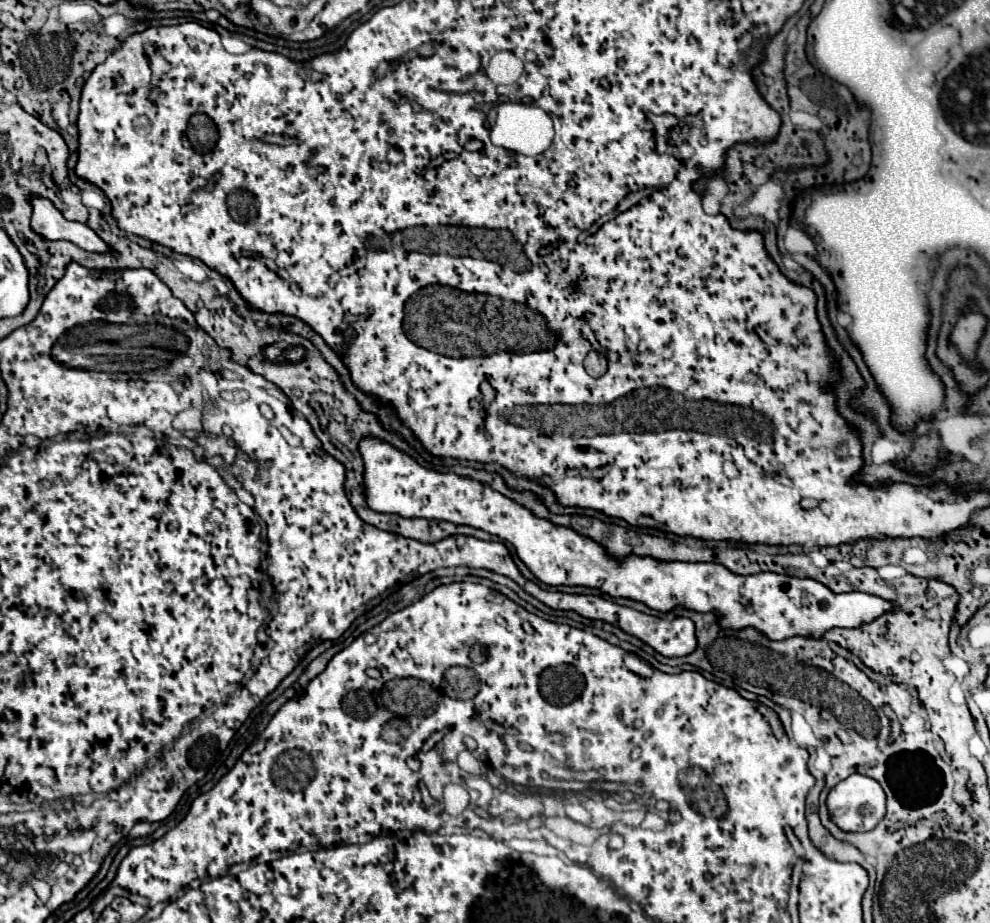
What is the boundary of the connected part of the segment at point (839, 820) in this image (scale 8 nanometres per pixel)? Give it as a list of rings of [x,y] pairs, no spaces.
[[[854,773],[840,781],[832,791],[828,793],[828,811],[830,819],[844,831],[870,831],[878,825],[878,821],[886,813],[886,793],[880,787],[880,783],[872,777]]]

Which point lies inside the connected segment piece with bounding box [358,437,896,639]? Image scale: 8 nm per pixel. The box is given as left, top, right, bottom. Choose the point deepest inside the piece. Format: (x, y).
(778, 606)

